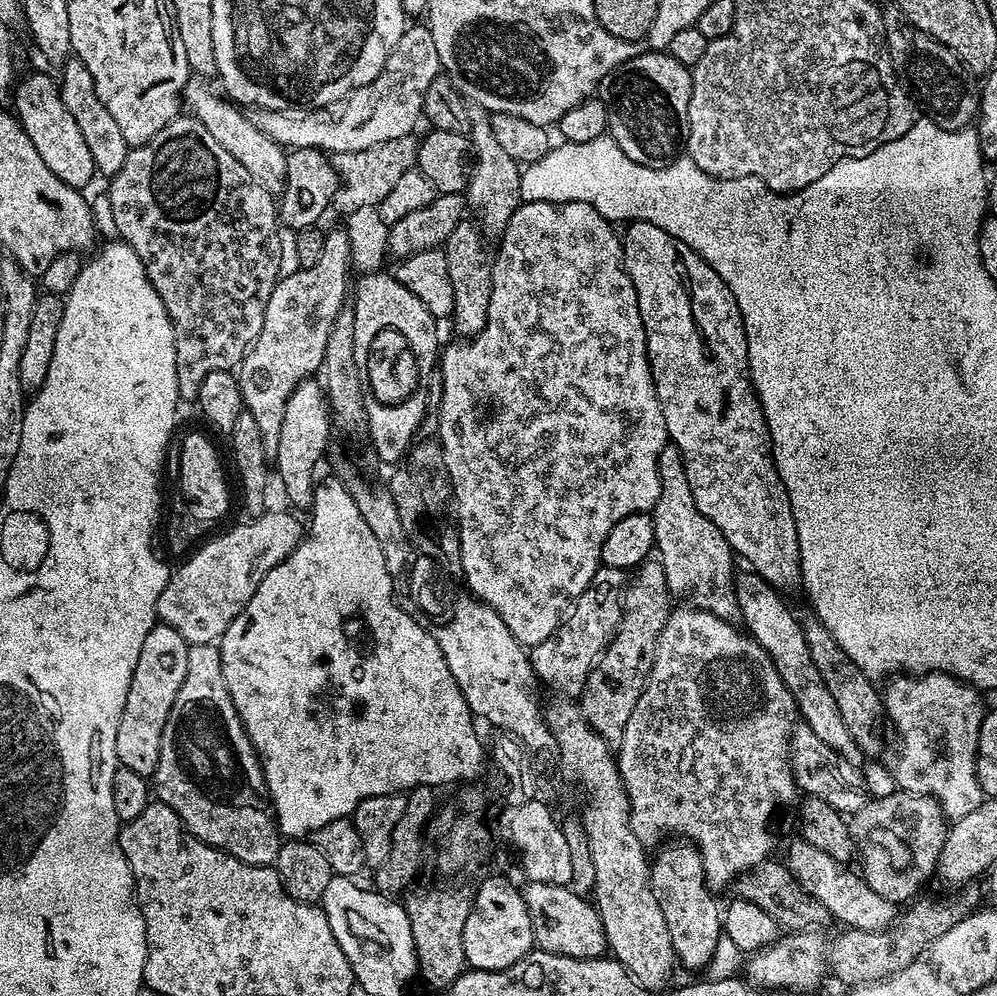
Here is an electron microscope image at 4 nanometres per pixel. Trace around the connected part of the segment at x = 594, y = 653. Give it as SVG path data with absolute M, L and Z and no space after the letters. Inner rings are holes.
M597 568L592 585L576 599L574 607L565 615L556 632L550 634L546 642L531 649L532 673L543 687L545 684L561 692L564 698L576 698L583 692L588 675L592 673L600 653L612 641L616 627L620 624L622 589L625 584L626 576L621 569Z

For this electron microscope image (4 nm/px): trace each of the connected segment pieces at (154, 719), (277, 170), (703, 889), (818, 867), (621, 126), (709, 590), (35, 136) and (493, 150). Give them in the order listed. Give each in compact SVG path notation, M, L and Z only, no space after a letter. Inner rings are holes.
M157 622L142 642L142 654L138 654L138 666L130 678L130 690L126 690L126 706L122 706L122 718L116 735L116 759L119 767L134 770L145 778L155 777L158 766L158 750L162 746L162 730L178 690L182 690L182 678L186 678L186 654L188 644L174 630L174 626Z
M195 74L189 75L182 97L187 111L195 116L198 122L202 122L202 126L206 126L206 130L210 130L211 136L213 136L236 161L242 162L242 166L246 166L246 171L250 174L250 178L258 181L267 192L273 194L283 192L286 166L288 165L288 157L285 149L274 143L274 141L256 125L255 119L249 118L249 120L247 120L247 118L240 113L243 111L241 111L235 103L229 102L219 91L216 93L208 84L211 83L209 83L205 77Z
M688 842L672 844L657 860L650 864L648 881L662 906L662 918L666 918L666 930L670 930L670 942L676 951L676 959L688 968L703 969L711 960L711 954L722 933L722 908L716 905L713 889L704 881L702 858Z
M796 838L788 848L786 867L792 872L801 886L822 906L826 906L829 917L833 921L841 920L848 928L857 928L867 932L882 932L891 929L898 915L897 905L892 904L882 894L874 894L864 877L855 871L847 872L847 867L824 853L818 846L812 846L807 841Z
M644 50L620 64L598 85L598 98L608 111L608 132L616 145L634 162L663 166L677 159L686 136L692 73L664 50Z
M671 442L658 458L658 478L660 493L650 515L654 522L655 551L664 567L669 593L673 597L685 596L688 599L685 601L693 608L701 608L723 620L735 621L740 611L736 601L732 547L726 542L722 530L718 530L718 526L698 510L694 490L690 490L690 478L686 478L684 459Z
M32 72L19 84L20 81L14 88L14 115L24 127L24 133L30 138L30 142L34 142L34 150L42 154L42 162L46 162L46 166L50 166L50 170L54 170L54 174L62 178L62 182L72 188L87 189L92 176L97 175L94 158L90 158L90 149L87 148L82 133L78 131L78 122L74 122L70 110L66 110L62 102L57 81L53 77L51 80L44 72Z
M469 111L468 120L472 124L470 139L474 163L467 177L466 204L471 211L472 208L476 211L475 219L485 237L499 238L504 235L514 210L522 203L520 198L522 168L514 158L510 158L510 154L506 154L505 148L498 143L498 138L494 138L492 122L487 111Z

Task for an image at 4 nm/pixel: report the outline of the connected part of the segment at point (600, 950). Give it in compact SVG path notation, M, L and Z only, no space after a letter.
M528 882L525 885L522 888L524 901L530 910L532 938L539 951L557 952L559 956L579 960L594 960L605 955L608 939L595 903L579 897L563 884Z

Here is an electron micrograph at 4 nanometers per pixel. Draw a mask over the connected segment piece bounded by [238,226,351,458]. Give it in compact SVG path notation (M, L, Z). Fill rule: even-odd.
M343 227L336 228L331 233L330 231L324 237L324 245L322 246L322 258L318 258L318 262L314 262L314 266L309 268L298 269L294 274L289 276L281 276L277 280L274 290L270 294L270 302L266 302L266 318L262 318L262 330L258 334L258 338L249 348L246 355L244 355L244 361L238 366L238 379L240 381L240 393L244 399L243 411L254 414L254 422L258 426L258 430L262 430L262 446L266 446L266 454L268 457L275 457L276 447L278 446L278 437L282 431L282 417L286 414L286 402L290 398L290 394L294 394L296 385L302 383L304 380L309 379L313 375L312 371L316 372L321 367L323 362L323 354L326 353L327 335L330 334L331 324L335 320L335 316L339 314L339 310L346 304L346 298L344 295L349 295L350 292L350 280L348 284L348 270L350 271L351 261L351 242L345 229Z

